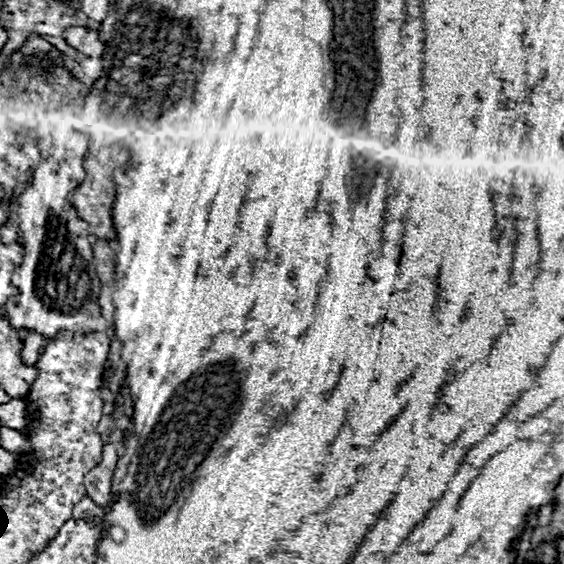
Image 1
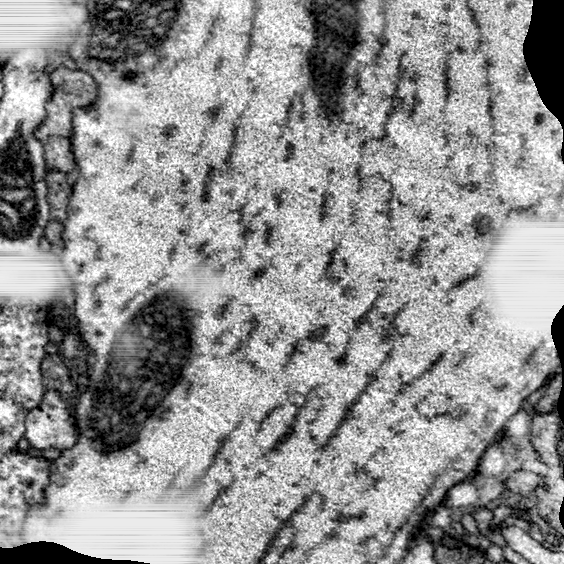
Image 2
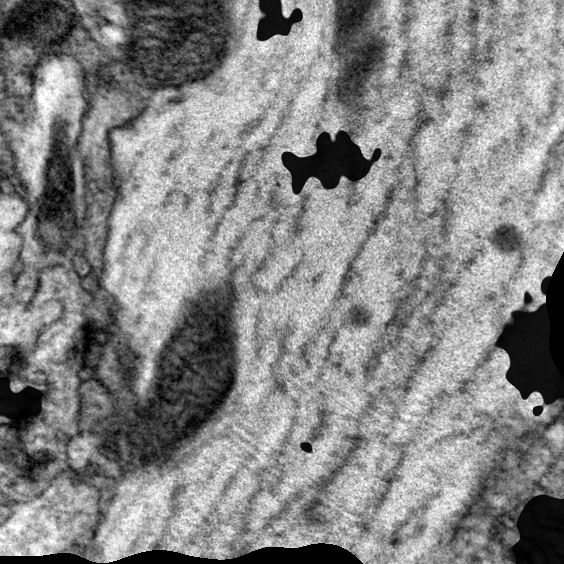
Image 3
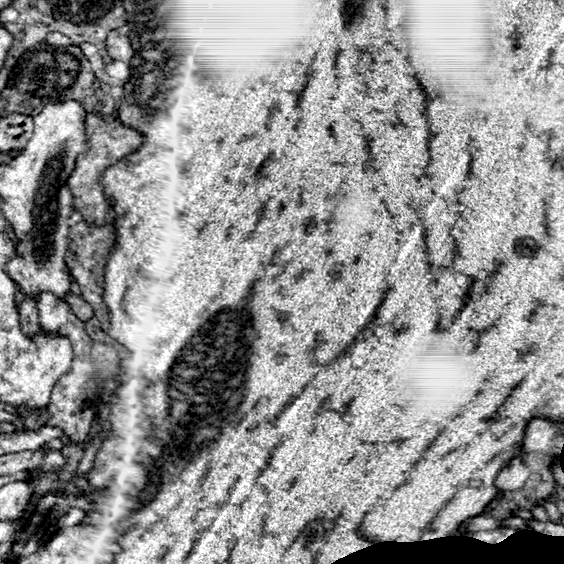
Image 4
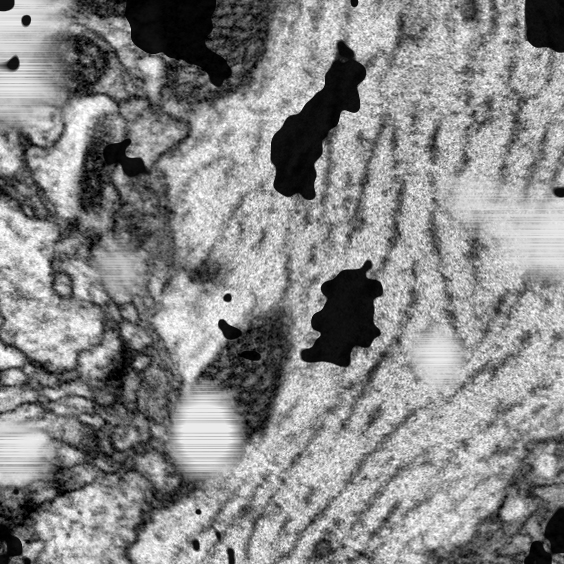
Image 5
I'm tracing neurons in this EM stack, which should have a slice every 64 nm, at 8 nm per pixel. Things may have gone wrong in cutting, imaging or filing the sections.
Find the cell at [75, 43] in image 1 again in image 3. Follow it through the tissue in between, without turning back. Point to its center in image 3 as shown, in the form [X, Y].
[111, 8]

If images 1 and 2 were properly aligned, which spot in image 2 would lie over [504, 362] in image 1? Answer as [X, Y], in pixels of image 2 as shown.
[444, 325]

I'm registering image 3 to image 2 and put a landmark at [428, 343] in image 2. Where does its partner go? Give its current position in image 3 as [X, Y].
[455, 364]

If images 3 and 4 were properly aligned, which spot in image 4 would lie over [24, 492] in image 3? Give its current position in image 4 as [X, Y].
[34, 547]

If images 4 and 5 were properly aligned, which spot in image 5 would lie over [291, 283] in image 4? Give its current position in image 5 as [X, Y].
[315, 305]

